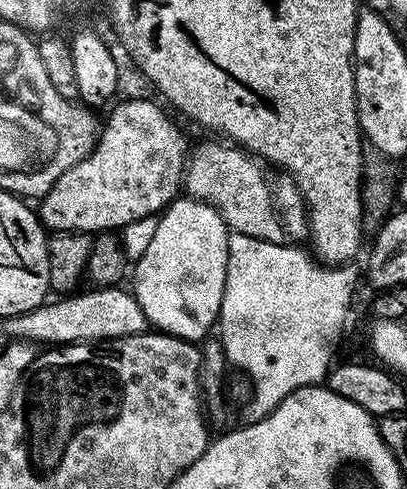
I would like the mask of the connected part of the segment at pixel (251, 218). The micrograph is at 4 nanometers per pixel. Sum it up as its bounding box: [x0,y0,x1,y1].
[183,143,310,245]

